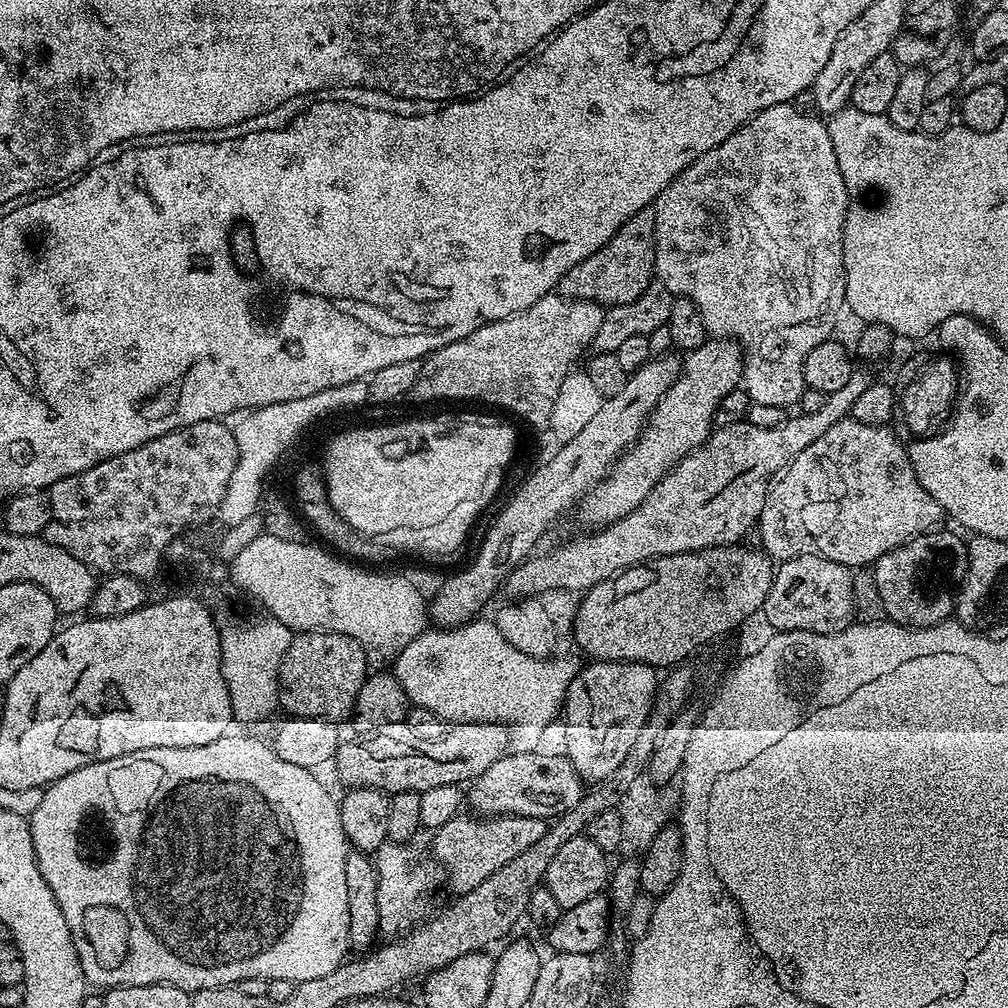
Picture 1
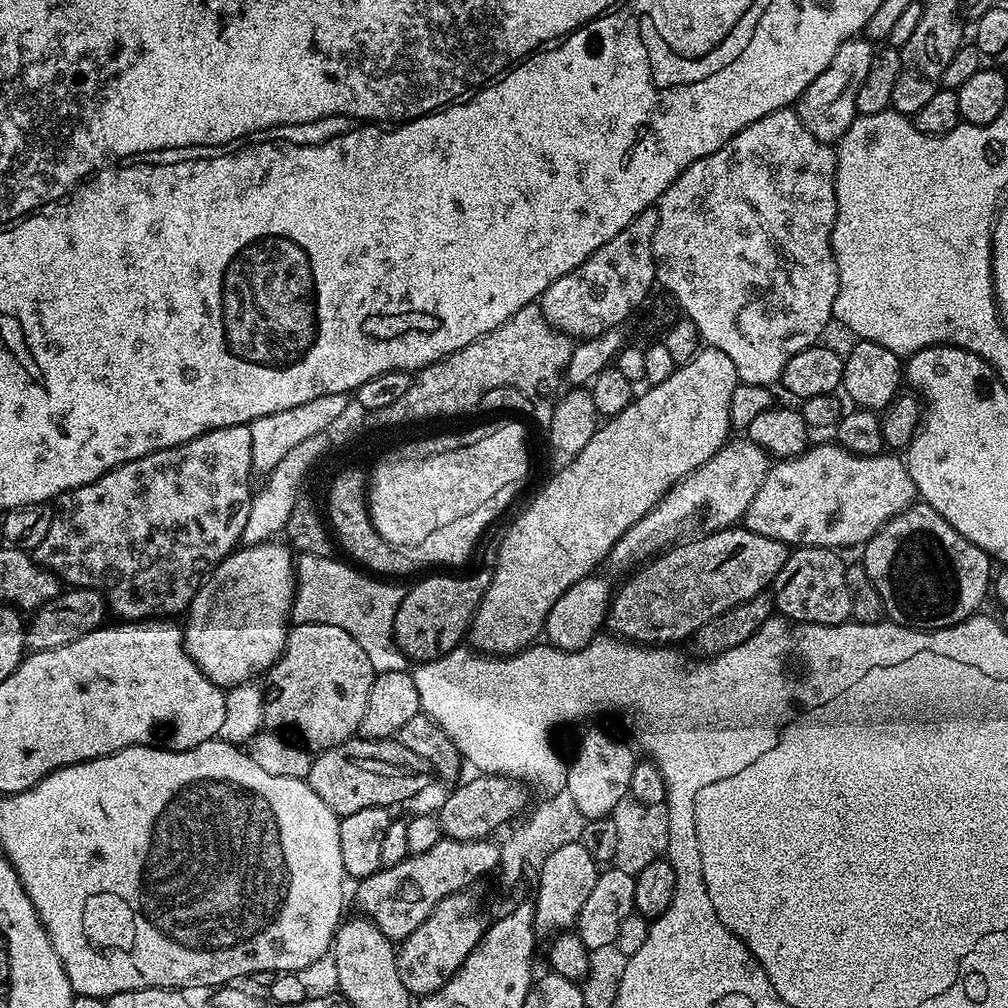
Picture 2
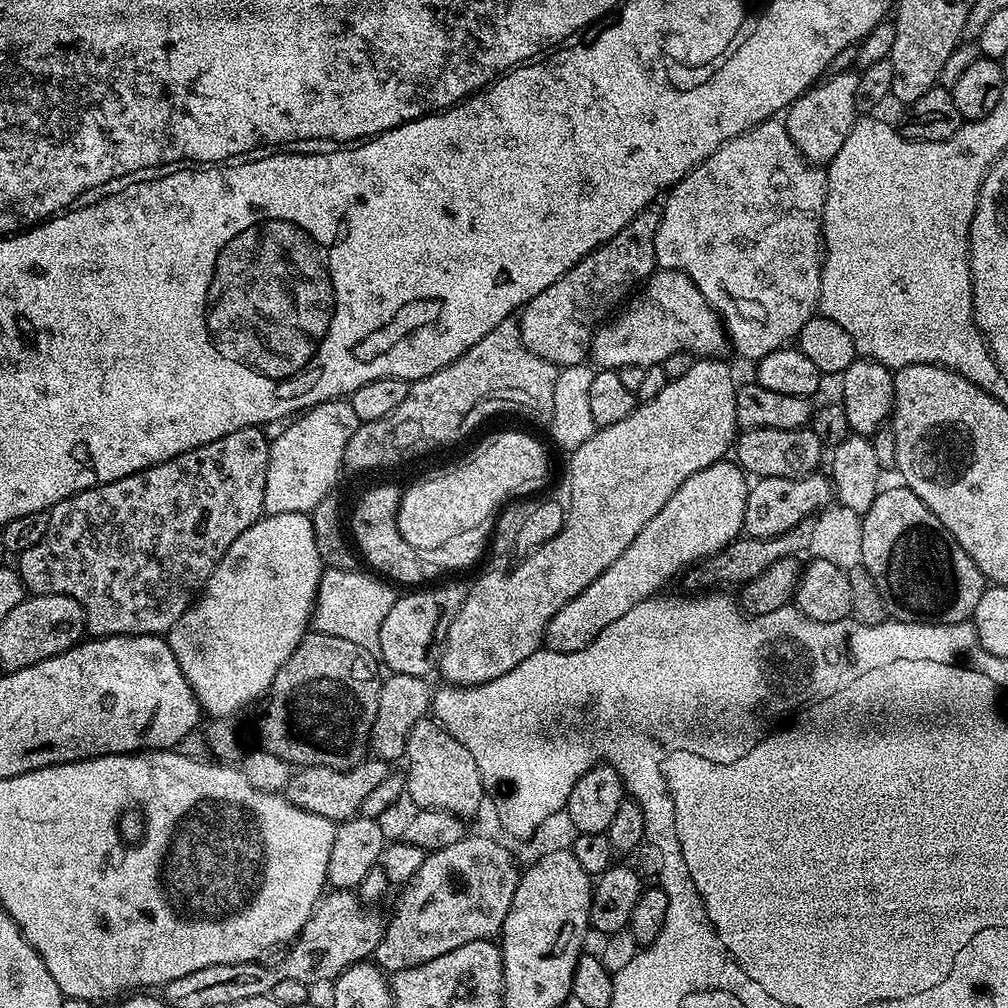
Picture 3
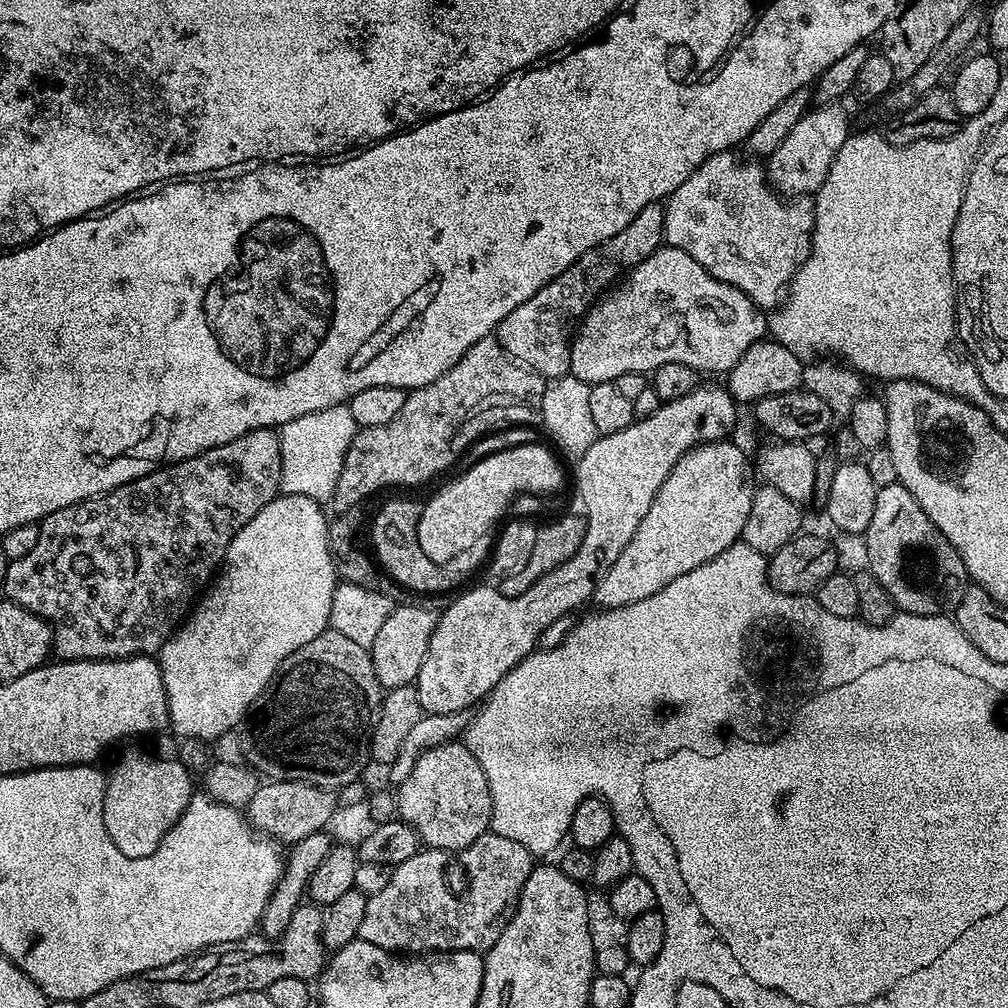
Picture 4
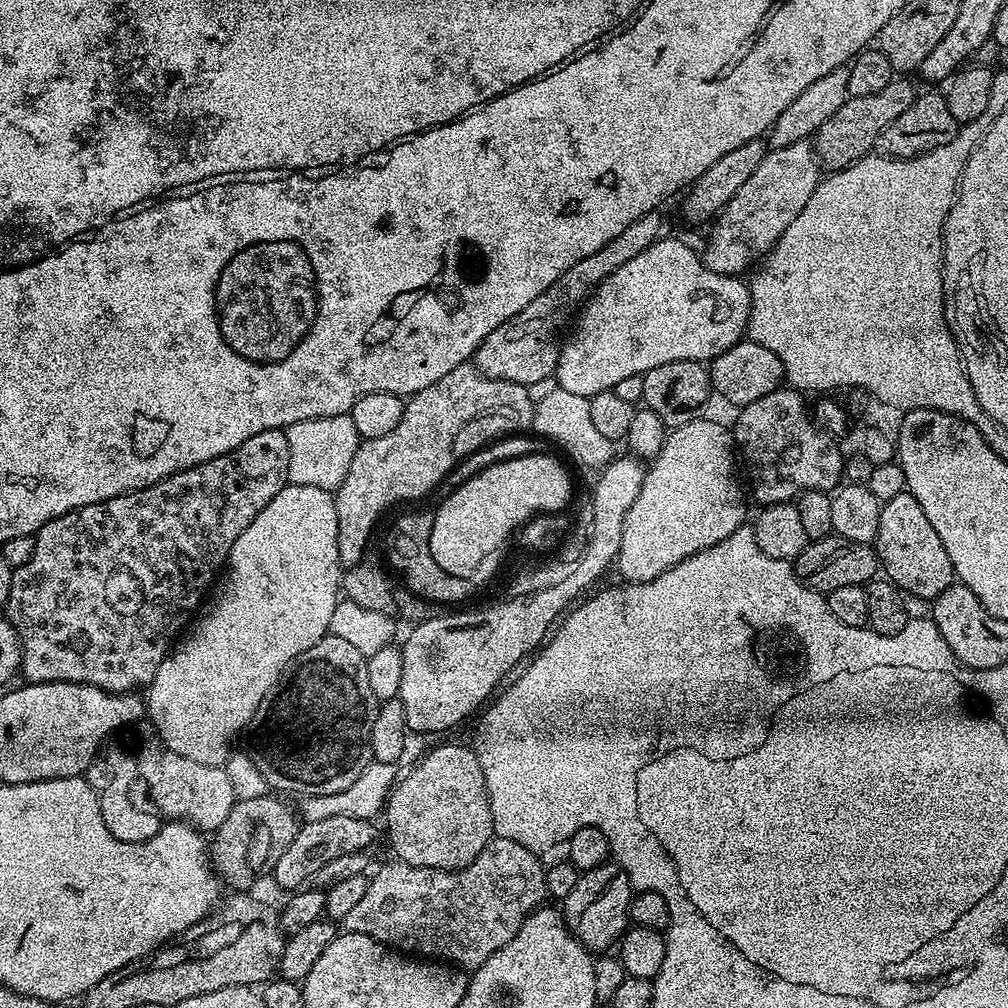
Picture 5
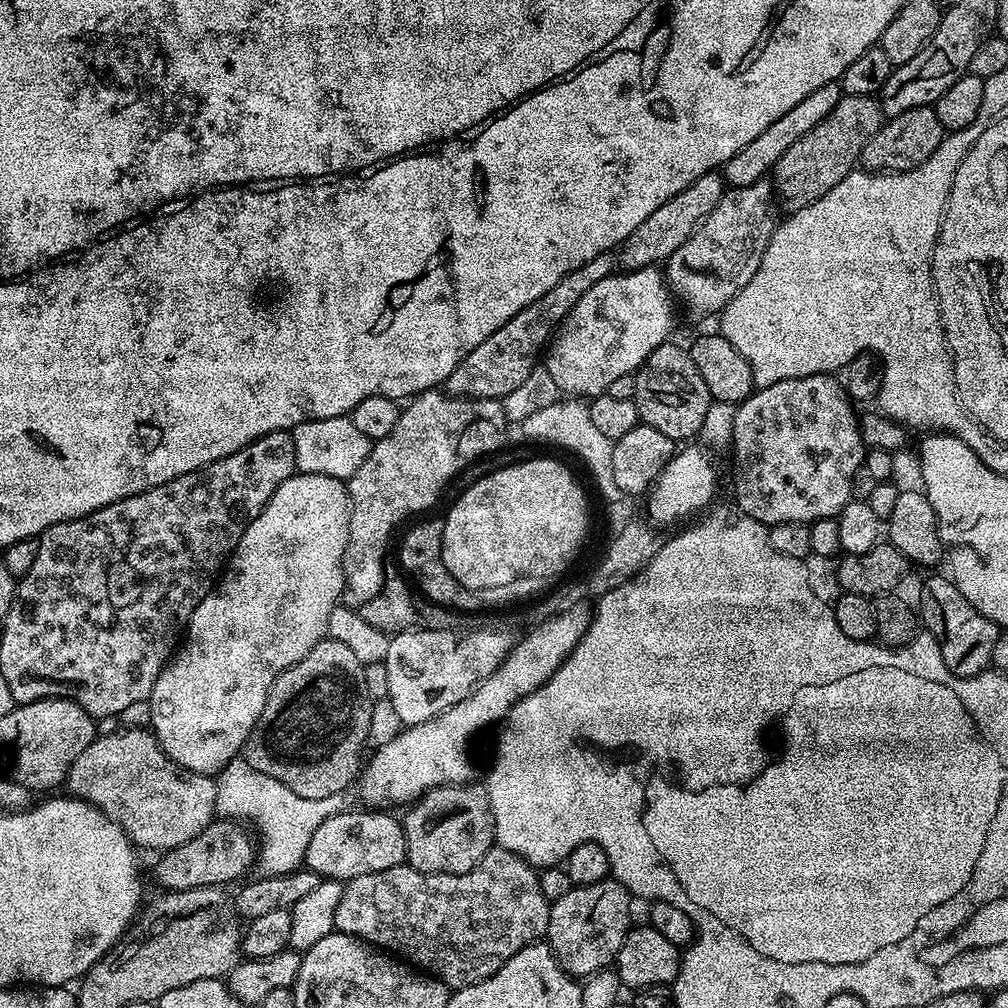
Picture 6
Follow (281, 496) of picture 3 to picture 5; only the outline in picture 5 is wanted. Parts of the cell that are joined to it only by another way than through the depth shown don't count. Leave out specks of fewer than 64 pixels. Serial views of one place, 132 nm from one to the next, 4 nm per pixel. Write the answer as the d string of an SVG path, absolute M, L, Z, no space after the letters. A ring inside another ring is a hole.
M351 415L310 418L294 422L286 431L290 442L289 481L298 486L336 489L342 478L346 478L346 470L350 470L350 462L361 441Z

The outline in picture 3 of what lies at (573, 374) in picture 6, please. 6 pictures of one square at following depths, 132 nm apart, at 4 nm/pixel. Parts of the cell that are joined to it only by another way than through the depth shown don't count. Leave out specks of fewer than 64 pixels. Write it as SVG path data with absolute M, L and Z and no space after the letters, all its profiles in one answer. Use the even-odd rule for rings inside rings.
M659 269L645 281L641 291L642 296L633 295L618 315L597 329L590 349L591 359L597 367L604 370L619 370L628 365L645 368L661 365L670 355L680 352L710 358L727 347L723 321L688 275Z

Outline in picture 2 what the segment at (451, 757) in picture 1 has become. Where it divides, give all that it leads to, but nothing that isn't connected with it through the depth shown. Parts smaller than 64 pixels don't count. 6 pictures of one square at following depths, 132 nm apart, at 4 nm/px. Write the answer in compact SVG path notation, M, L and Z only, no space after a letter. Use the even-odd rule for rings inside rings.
M353 738L342 746L319 753L313 759L308 785L330 806L330 810L343 818L367 808L391 809L411 796L416 796L434 780L428 764L414 750L406 750L399 739L365 740Z

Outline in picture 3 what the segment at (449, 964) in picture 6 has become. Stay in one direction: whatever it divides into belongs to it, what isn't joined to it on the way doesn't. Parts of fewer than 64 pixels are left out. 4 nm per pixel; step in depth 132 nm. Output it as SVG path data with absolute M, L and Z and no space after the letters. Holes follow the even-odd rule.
M465 834L461 840L454 842L454 846L427 853L418 874L414 874L414 878L403 885L401 892L404 893L401 894L392 917L387 917L384 937L374 953L375 963L385 973L401 972L422 966L422 962L442 958L442 954L450 954L450 950L458 950L458 946L466 946L466 942L499 937L510 910L510 902L514 902L514 890L520 881L520 874L521 869L516 868L511 850L488 836Z

